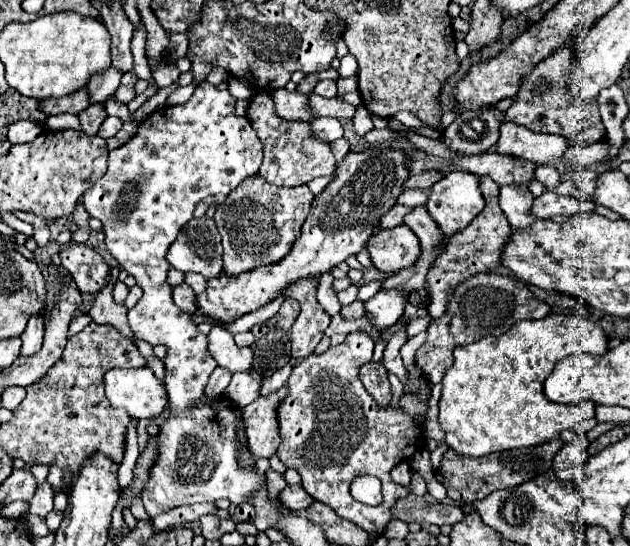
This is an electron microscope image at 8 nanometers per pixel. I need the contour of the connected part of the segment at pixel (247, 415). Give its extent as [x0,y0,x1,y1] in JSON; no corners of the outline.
[241,385,287,457]

